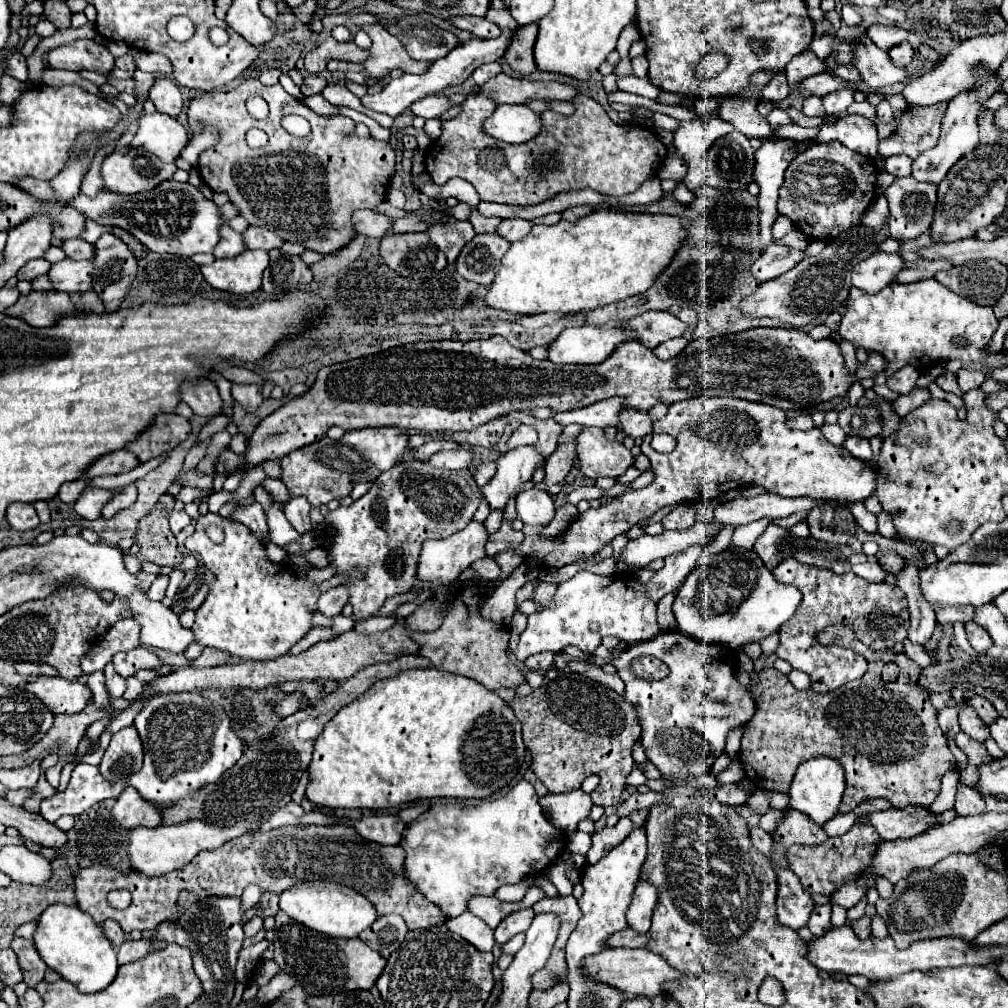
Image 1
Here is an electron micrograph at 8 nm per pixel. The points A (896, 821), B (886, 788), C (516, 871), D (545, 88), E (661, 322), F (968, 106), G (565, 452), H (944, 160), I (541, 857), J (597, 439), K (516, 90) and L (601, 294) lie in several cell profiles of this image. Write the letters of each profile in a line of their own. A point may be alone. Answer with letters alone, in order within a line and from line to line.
A
B
C I
D K
E
F H
G
J
L

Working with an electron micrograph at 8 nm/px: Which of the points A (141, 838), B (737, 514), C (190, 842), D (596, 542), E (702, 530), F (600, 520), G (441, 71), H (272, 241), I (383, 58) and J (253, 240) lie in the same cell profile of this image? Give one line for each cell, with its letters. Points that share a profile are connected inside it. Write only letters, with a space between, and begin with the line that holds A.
A C
B
D F
E
G
H J
I

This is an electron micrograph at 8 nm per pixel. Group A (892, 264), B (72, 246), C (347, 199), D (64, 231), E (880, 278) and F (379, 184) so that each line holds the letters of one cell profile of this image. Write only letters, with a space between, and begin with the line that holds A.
A E
B
C F
D

